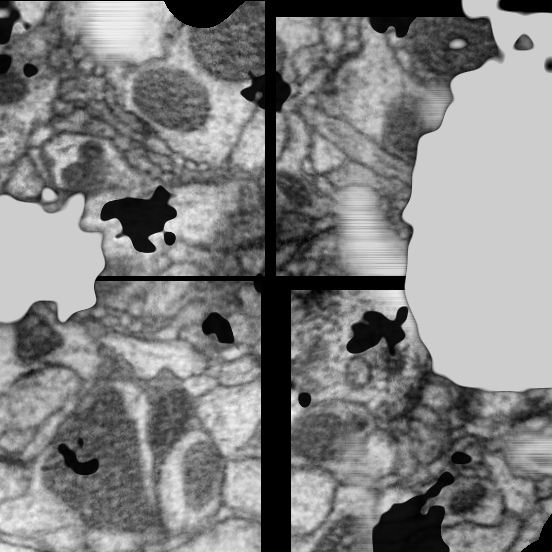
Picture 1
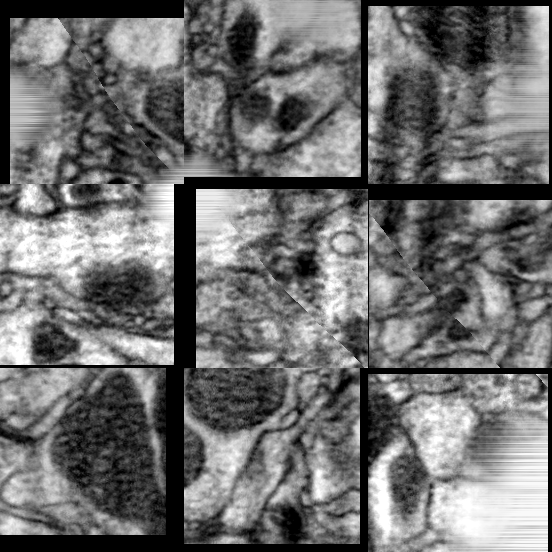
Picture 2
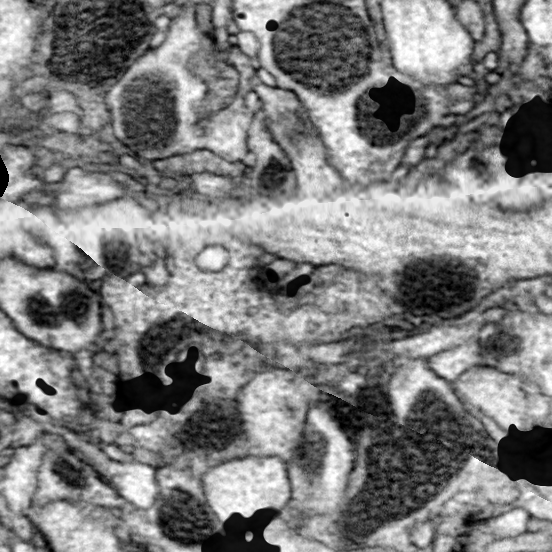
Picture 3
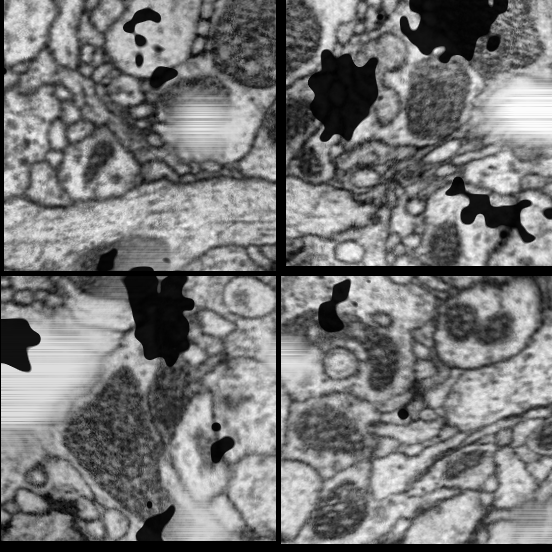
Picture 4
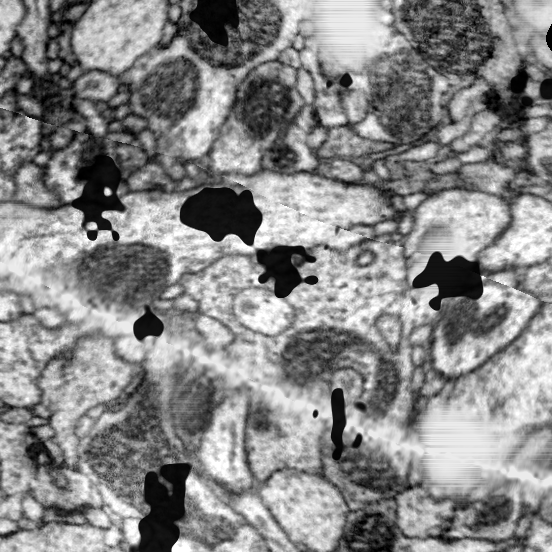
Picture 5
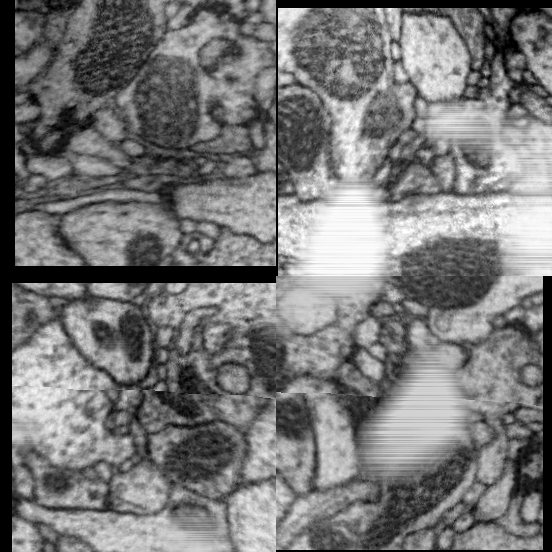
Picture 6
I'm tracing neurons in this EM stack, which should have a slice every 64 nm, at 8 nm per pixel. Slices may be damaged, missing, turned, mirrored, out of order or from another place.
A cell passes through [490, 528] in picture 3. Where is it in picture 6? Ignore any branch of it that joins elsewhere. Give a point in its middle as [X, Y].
[531, 505]

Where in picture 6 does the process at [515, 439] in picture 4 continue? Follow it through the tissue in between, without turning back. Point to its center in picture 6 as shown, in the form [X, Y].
[22, 483]

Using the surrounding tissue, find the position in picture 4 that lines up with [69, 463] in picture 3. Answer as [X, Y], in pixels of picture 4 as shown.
[458, 459]

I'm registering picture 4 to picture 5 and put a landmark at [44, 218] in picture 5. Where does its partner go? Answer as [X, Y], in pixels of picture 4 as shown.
[55, 213]

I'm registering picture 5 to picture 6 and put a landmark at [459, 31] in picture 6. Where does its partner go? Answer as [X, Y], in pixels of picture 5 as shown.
[85, 9]

